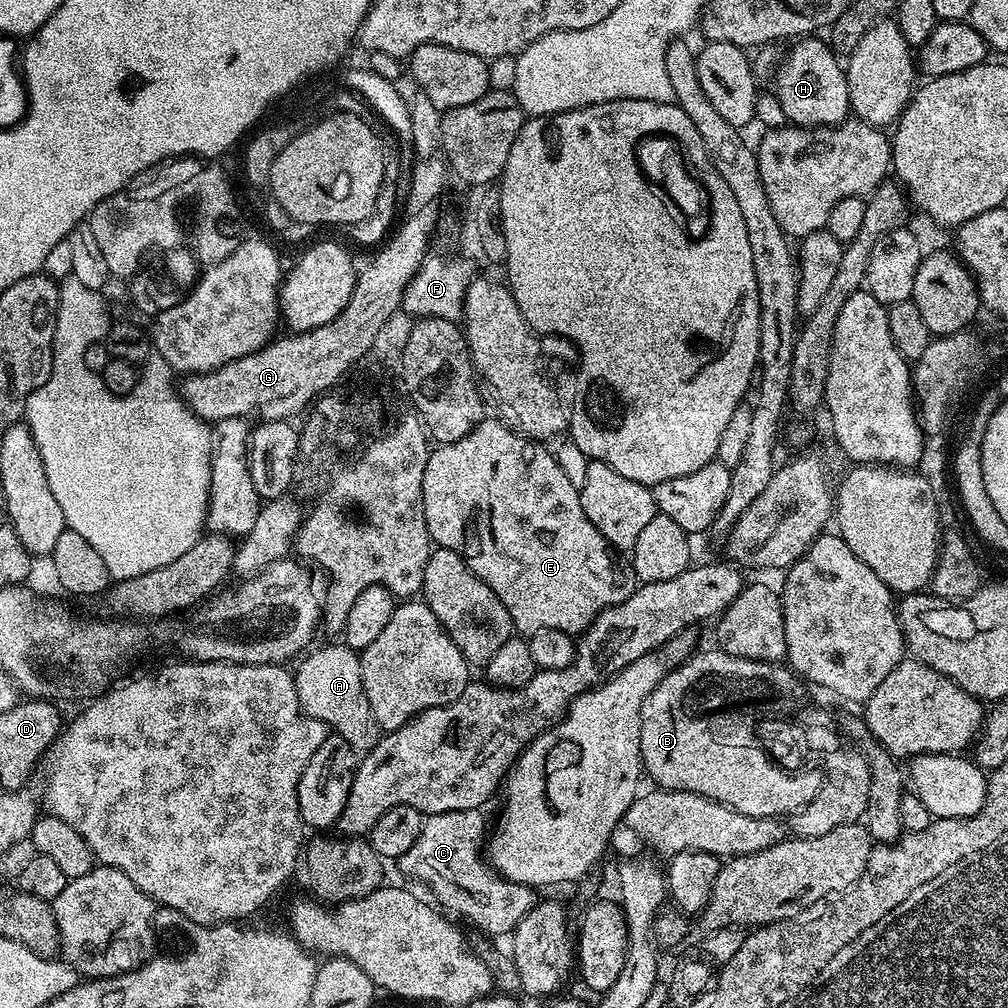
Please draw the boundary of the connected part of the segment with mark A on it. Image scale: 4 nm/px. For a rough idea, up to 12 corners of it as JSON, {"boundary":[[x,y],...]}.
{"boundary":[[313,647],[294,668],[306,714],[357,754],[382,733],[360,653]]}

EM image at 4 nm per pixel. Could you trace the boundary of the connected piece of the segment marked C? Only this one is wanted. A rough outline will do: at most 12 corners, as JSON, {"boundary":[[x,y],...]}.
{"boundary":[[484,814],[427,817],[398,867],[485,937],[538,903],[486,863]]}

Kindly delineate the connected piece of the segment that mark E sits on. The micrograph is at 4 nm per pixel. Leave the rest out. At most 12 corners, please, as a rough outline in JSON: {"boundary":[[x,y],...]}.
{"boundary":[[485,418],[422,474],[524,638],[634,590],[544,448]]}

